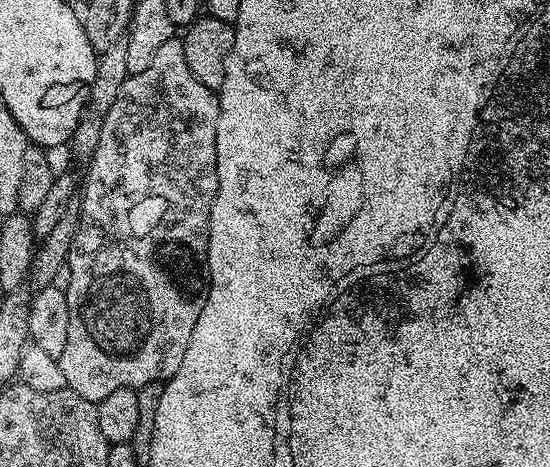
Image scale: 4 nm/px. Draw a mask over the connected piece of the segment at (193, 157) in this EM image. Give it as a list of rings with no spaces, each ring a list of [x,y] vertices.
[[[181,37],[169,38],[152,56],[152,64],[144,68],[144,72],[129,75],[120,86],[120,92],[113,101],[112,108],[104,117],[100,131],[100,142],[88,159],[90,171],[86,174],[86,182],[81,183],[80,193],[83,208],[80,212],[79,228],[72,240],[71,251],[68,252],[65,269],[70,275],[71,283],[66,290],[68,300],[68,344],[64,352],[57,358],[60,372],[64,372],[66,389],[84,396],[84,400],[97,404],[104,396],[118,391],[120,388],[138,390],[153,382],[165,383],[172,377],[176,368],[184,364],[184,352],[188,352],[188,340],[192,340],[192,328],[196,328],[196,320],[200,320],[202,306],[206,302],[208,289],[208,271],[206,269],[206,253],[208,252],[208,236],[210,235],[210,213],[214,197],[218,191],[218,173],[216,172],[216,124],[218,123],[218,94],[209,90],[196,76],[192,76],[192,68],[188,68],[188,60],[184,60],[184,48]]]

